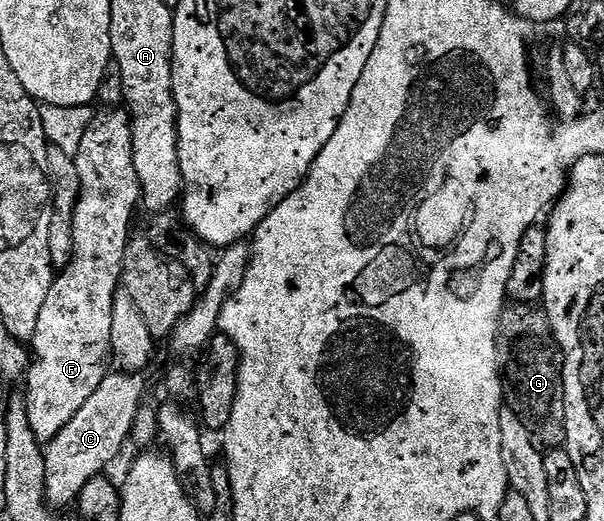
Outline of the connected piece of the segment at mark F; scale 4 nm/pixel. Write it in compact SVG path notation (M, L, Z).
M109 109L106 115L98 114L91 121L83 142L79 145L77 168L81 178L81 196L73 211L73 256L71 261L54 278L39 312L39 325L35 325L35 337L31 340L31 362L25 379L25 408L27 421L31 421L31 433L47 445L87 405L91 393L103 385L111 371L111 309L121 282L121 266L125 260L125 247L131 238L129 226L133 223L133 210L141 203L141 182L135 173L133 160L133 124L128 110Z

